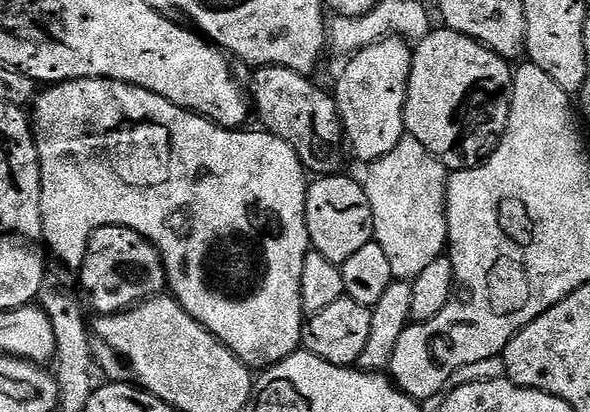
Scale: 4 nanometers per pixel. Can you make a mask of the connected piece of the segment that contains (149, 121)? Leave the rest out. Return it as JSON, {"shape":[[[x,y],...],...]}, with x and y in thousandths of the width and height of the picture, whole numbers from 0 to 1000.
{"shape":[[[144,187],[134,197],[102,197],[73,214],[54,248],[54,320],[58,325],[58,345],[64,359],[64,393],[68,396],[68,425],[71,427],[71,471],[68,473],[71,580],[83,621],[90,626],[90,631],[93,624],[112,653],[125,653],[125,658],[137,655],[139,631],[149,609],[153,573],[159,568],[164,556],[169,551],[183,551],[185,546],[217,551],[224,561],[236,566],[237,573],[249,575],[268,604],[268,617],[273,619],[275,636],[281,650],[281,689],[286,709],[292,714],[295,728],[305,735],[305,745],[312,745],[312,755],[319,755],[319,765],[325,765],[325,774],[332,774],[332,784],[344,789],[368,828],[380,830],[415,886],[424,888],[425,898],[449,900],[456,896],[459,886],[475,881],[485,867],[492,867],[497,857],[507,854],[512,833],[512,791],[515,786],[515,762],[512,738],[508,735],[508,665],[515,660],[515,629],[519,626],[519,617],[527,612],[529,597],[525,573],[522,570],[522,541],[519,539],[519,461],[522,456],[522,437],[519,439],[519,430],[522,432],[522,420],[520,413],[512,408],[512,388],[502,376],[502,367],[495,367],[495,357],[488,357],[488,347],[481,347],[475,335],[464,333],[459,323],[449,318],[417,323],[419,318],[375,313],[371,303],[361,303],[353,286],[339,284],[332,274],[322,274],[317,265],[298,260],[298,250],[285,250],[285,240],[278,240],[258,221],[241,216],[234,206],[219,206],[208,197],[180,197],[175,187]]]}

